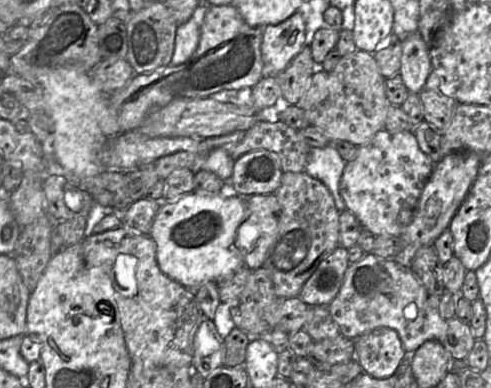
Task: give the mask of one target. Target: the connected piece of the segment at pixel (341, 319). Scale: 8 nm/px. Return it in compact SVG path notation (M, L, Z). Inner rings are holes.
M367 253L355 263L350 263L337 296L328 305L328 310L338 324L340 333L349 339L388 327L394 329L407 353L413 354L424 342L438 340L443 344L447 333L447 323L439 312L440 297L432 294L419 280L411 268L398 264L394 259L382 258Z

